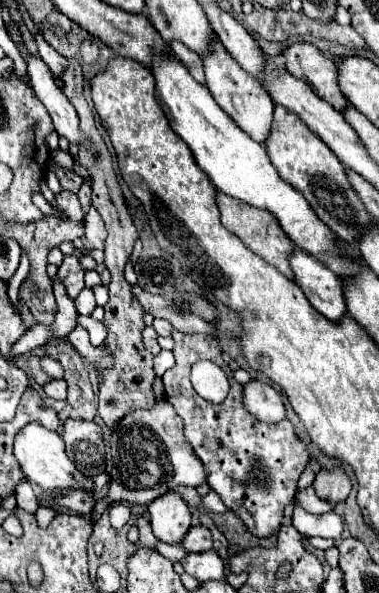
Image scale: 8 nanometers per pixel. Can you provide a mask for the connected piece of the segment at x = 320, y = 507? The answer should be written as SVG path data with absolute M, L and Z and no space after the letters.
M309 485L305 489L301 489L297 495L295 495L295 503L301 505L305 511L309 513L329 513L335 505L329 503L329 501L321 501L317 495L315 495L315 489Z

